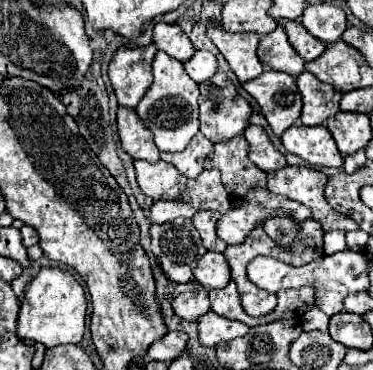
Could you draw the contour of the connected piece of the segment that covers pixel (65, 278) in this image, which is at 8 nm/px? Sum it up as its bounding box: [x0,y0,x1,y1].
[17,268,87,348]

